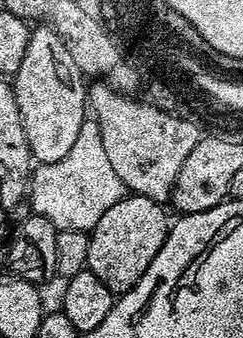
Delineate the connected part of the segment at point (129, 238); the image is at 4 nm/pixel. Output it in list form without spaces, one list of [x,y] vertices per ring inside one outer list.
[[[128,193],[116,201],[116,205],[112,205],[112,209],[108,209],[108,213],[104,213],[104,217],[100,217],[100,221],[96,221],[94,228],[88,232],[87,268],[96,273],[104,285],[108,285],[115,297],[132,289],[132,285],[144,277],[144,269],[152,265],[152,257],[160,253],[172,222],[171,216],[166,216],[162,207],[165,206],[159,200]]]

